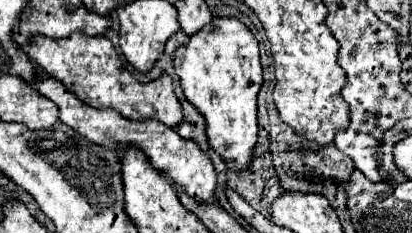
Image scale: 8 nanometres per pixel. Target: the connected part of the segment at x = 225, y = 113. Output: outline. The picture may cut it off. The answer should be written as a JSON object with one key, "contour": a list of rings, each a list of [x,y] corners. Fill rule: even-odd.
{"contour":[[[235,17],[213,19],[205,29],[189,37],[189,43],[175,51],[175,73],[181,79],[183,93],[189,103],[193,103],[205,119],[205,133],[211,149],[225,159],[227,169],[247,171],[253,157],[253,147],[257,143],[257,93],[263,85],[263,69],[259,61],[259,45],[251,31]]]}

